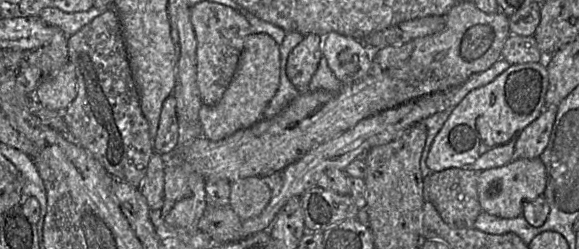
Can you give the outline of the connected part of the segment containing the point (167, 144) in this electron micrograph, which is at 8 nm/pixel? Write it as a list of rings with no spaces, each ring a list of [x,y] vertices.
[[[174,93],[163,103],[157,134],[152,141],[155,154],[167,157],[179,144],[179,120],[176,111]]]

